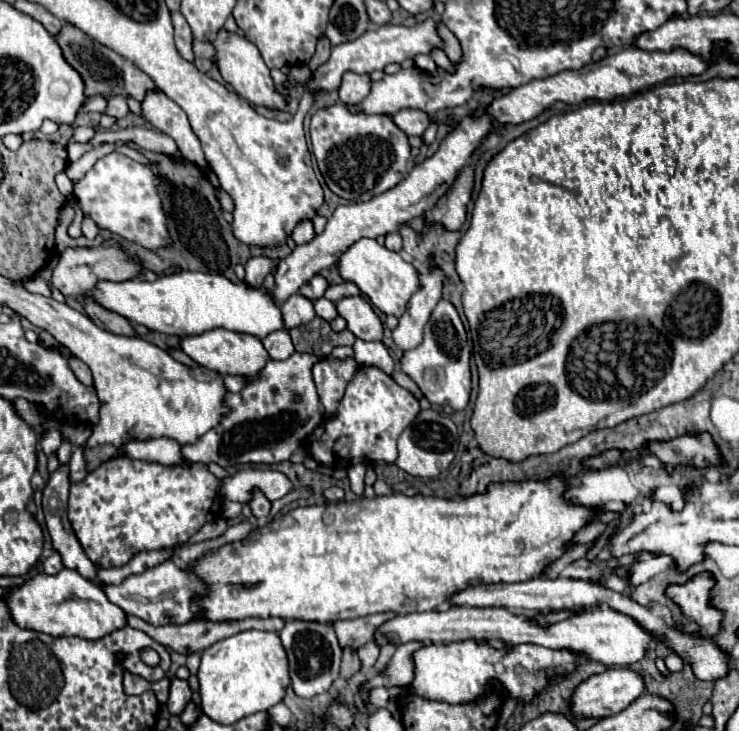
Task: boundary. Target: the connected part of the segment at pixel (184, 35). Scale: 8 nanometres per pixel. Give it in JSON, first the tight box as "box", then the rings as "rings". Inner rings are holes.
{"box":[172,13,194,61],"rings":[[[180,13],[172,15],[172,23],[174,23],[174,41],[176,41],[176,49],[178,53],[186,59],[186,61],[194,61],[194,51],[192,51],[192,33],[190,33],[190,25],[186,23],[186,19]]]}

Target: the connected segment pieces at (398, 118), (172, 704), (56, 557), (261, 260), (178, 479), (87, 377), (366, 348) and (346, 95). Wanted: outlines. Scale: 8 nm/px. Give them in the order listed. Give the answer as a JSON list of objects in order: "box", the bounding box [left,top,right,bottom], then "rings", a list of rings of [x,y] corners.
[{"box":[392,109,430,135],"rings":[[[400,109],[392,115],[392,121],[406,133],[406,135],[422,135],[430,125],[428,115],[418,109]]]},{"box":[168,679,192,715],"rings":[[[172,679],[172,685],[170,685],[170,697],[168,697],[168,711],[170,715],[180,715],[182,709],[186,707],[186,703],[190,701],[192,693],[190,693],[190,687],[186,681],[182,679]]]},{"box":[42,551,64,575],"rings":[[[54,551],[54,555],[50,555],[48,559],[44,559],[44,561],[42,561],[42,567],[44,567],[44,571],[46,571],[48,575],[56,575],[56,573],[60,573],[60,571],[64,569],[60,553],[56,553],[56,551]]]},{"box":[244,257,276,289],"rings":[[[252,257],[244,267],[248,271],[246,279],[244,279],[244,285],[252,287],[252,289],[260,289],[266,275],[276,267],[276,261],[268,259],[268,257]]]},{"box":[68,455,221,569],"rings":[[[118,455],[90,471],[84,481],[70,487],[68,519],[88,559],[98,569],[110,569],[128,563],[134,556],[133,551],[156,551],[186,543],[204,523],[219,517],[221,509],[216,503],[217,499],[218,479],[206,471],[204,463],[166,467],[160,463]]]},{"box":[68,357,92,387],"rings":[[[70,357],[68,361],[70,361],[70,367],[72,367],[74,375],[76,375],[82,383],[86,383],[88,387],[92,387],[92,375],[90,375],[90,369],[86,367],[86,363],[82,363],[78,357]]]},{"box":[354,339,394,375],"rings":[[[356,339],[354,343],[354,359],[358,365],[374,365],[388,375],[394,371],[394,359],[390,357],[388,349],[384,347],[382,341],[362,341]]]},{"box":[338,73,370,105],"rings":[[[346,73],[342,77],[342,85],[338,89],[340,101],[344,105],[358,105],[370,93],[370,77],[358,73]]]}]

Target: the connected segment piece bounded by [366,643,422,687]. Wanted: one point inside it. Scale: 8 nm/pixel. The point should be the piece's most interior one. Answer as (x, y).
(400, 671)

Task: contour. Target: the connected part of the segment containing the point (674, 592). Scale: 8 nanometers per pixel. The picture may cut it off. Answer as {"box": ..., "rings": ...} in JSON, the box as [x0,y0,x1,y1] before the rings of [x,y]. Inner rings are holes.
{"box":[666,573,722,635],"rings":[[[702,573],[684,585],[670,585],[666,589],[666,595],[680,605],[684,615],[702,625],[706,635],[716,635],[720,631],[722,619],[722,613],[718,609],[708,607],[708,591],[712,585],[712,577],[708,573]]]}

